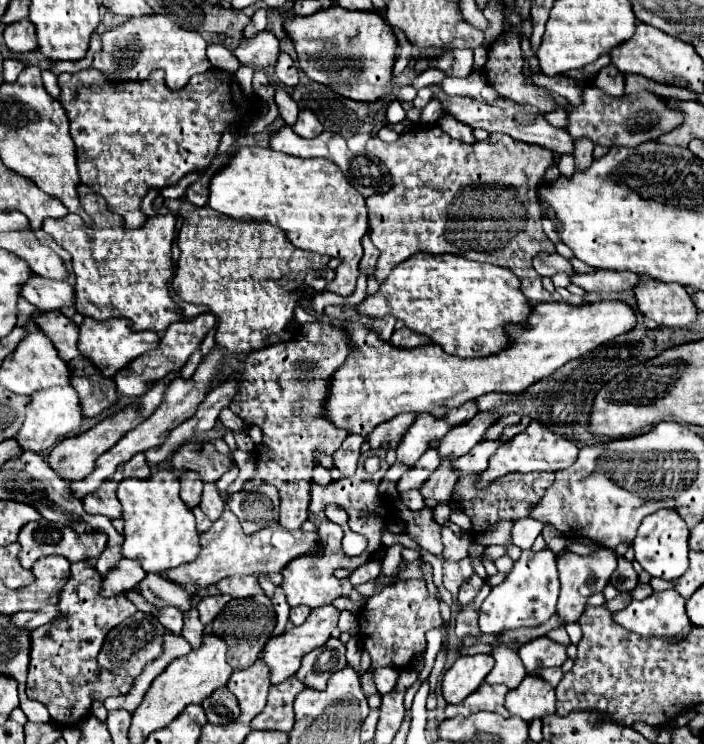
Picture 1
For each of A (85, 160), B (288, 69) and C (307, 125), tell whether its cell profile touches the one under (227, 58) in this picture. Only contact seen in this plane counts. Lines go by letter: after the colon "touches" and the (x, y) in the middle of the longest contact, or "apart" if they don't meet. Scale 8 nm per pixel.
A: touches (223, 69)
B: apart
C: apart

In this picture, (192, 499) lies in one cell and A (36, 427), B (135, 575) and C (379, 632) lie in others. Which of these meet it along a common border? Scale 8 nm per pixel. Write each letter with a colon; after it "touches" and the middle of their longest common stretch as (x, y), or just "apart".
A: apart
B: apart
C: apart

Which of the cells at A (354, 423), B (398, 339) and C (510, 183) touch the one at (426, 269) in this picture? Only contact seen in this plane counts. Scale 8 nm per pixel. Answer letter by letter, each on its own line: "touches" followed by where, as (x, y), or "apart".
A: touches (485, 355)
B: touches (414, 331)
C: touches (466, 259)

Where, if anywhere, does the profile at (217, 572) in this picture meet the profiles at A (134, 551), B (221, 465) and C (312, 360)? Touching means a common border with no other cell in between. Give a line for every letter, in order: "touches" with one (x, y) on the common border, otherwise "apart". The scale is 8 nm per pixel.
A: touches (189, 561)
B: apart
C: touches (290, 530)

